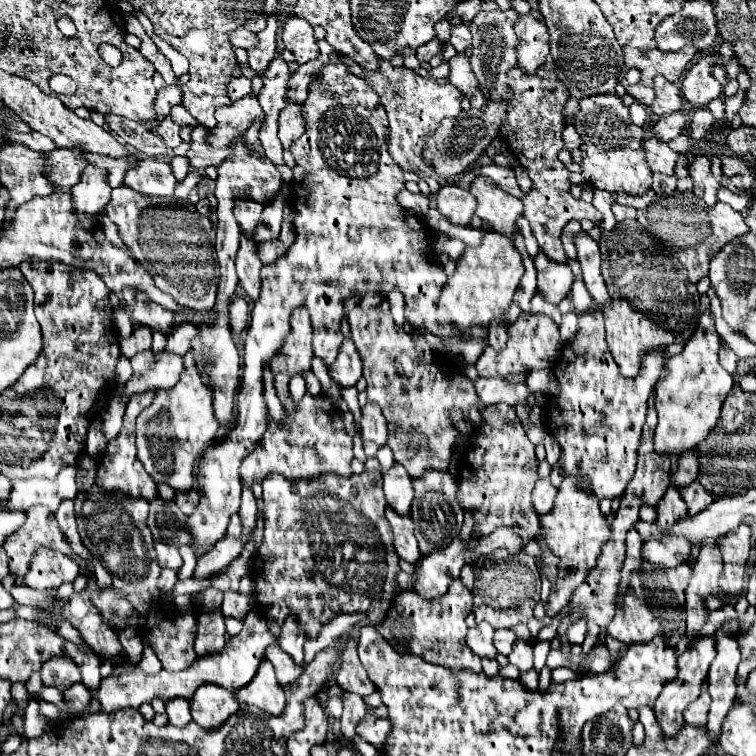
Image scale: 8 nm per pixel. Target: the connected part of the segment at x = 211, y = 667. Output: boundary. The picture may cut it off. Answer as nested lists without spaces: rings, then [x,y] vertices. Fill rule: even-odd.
[[[250,610],[244,618],[244,628],[240,634],[232,636],[224,650],[218,654],[210,654],[210,656],[202,656],[196,658],[192,666],[188,666],[182,672],[176,674],[168,674],[162,670],[162,666],[156,655],[150,648],[147,642],[144,642],[144,649],[142,653],[143,660],[134,665],[134,672],[126,672],[120,676],[108,676],[100,682],[100,688],[94,692],[90,690],[90,696],[96,698],[102,706],[104,712],[112,712],[118,708],[126,708],[126,706],[134,706],[138,708],[144,702],[152,702],[152,698],[162,698],[164,702],[176,696],[184,696],[184,698],[192,698],[194,690],[206,682],[224,686],[228,690],[236,690],[242,688],[244,684],[248,684],[258,668],[258,662],[264,658],[264,648],[268,644],[274,642],[274,636],[270,634],[268,626],[266,626],[266,618],[262,618],[262,614]],[[160,673],[160,674],[159,674]]]

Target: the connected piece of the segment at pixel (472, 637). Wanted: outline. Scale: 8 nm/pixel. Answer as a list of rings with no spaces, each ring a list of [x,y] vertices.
[[[480,622],[478,626],[474,626],[474,628],[468,630],[466,644],[480,658],[494,660],[496,658],[496,648],[494,648],[494,642],[492,642],[492,634],[494,634],[494,628],[488,622]]]

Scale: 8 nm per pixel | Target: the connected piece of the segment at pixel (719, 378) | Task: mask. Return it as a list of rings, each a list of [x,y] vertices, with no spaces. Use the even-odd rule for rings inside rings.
[[[700,314],[698,318],[698,326],[692,338],[684,344],[684,354],[668,358],[662,378],[658,380],[654,390],[658,412],[654,448],[658,454],[678,458],[684,450],[690,450],[698,446],[702,440],[706,440],[706,436],[718,422],[722,402],[734,384],[732,376],[718,362],[720,336],[715,328],[713,314]]]

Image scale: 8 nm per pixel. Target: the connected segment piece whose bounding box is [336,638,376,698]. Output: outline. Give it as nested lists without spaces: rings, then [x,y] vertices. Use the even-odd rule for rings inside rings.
[[[354,638],[346,640],[346,648],[340,654],[340,662],[338,662],[338,670],[336,670],[336,682],[346,692],[356,692],[362,698],[376,692],[376,686],[372,686],[364,666],[358,660]]]

